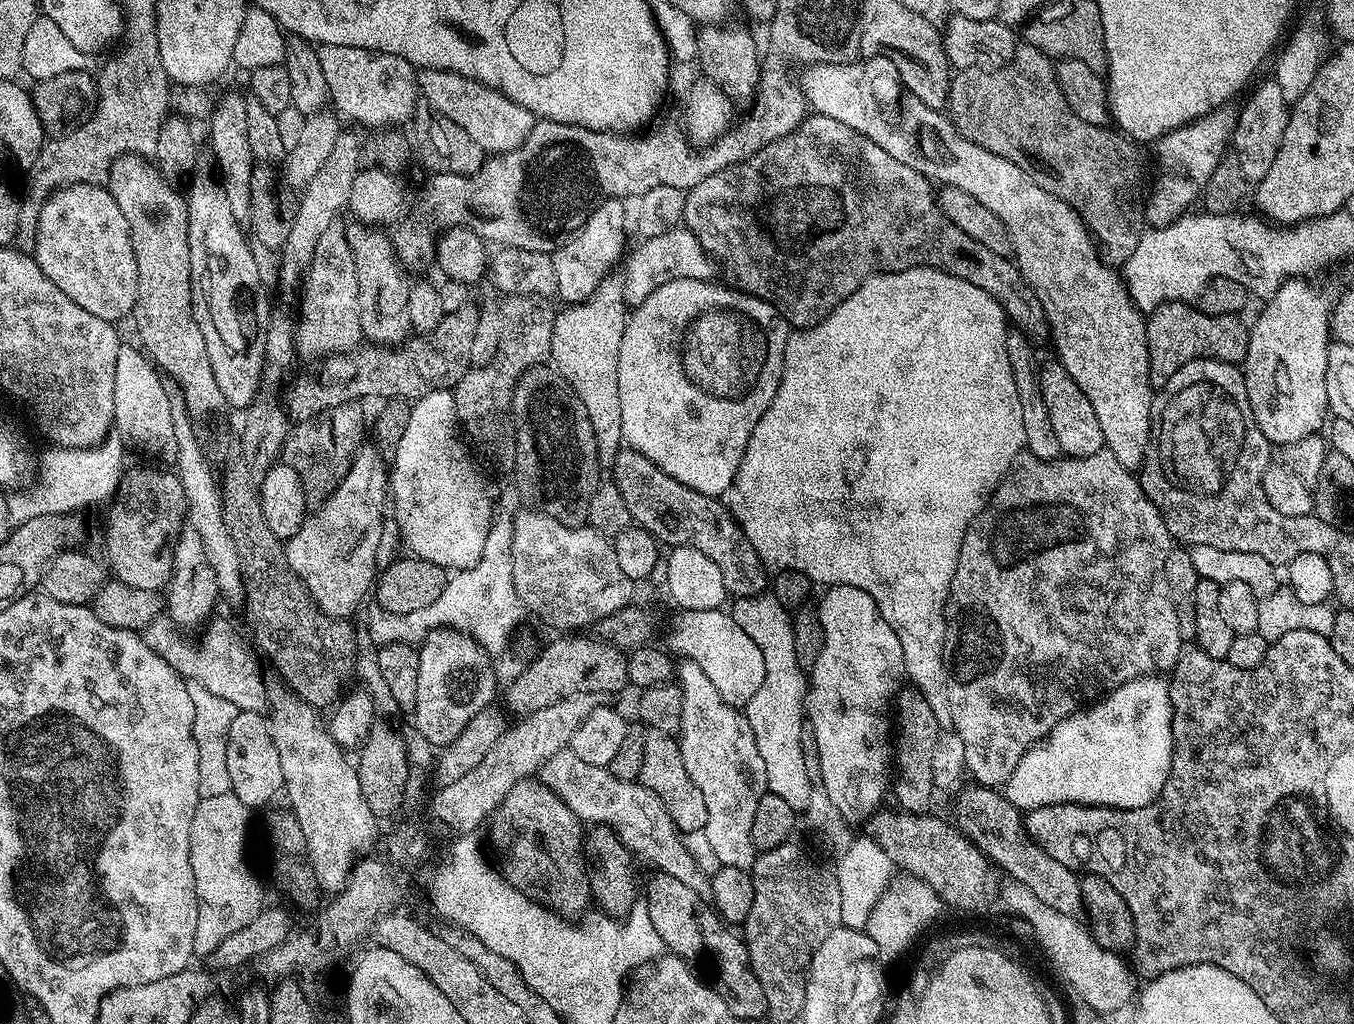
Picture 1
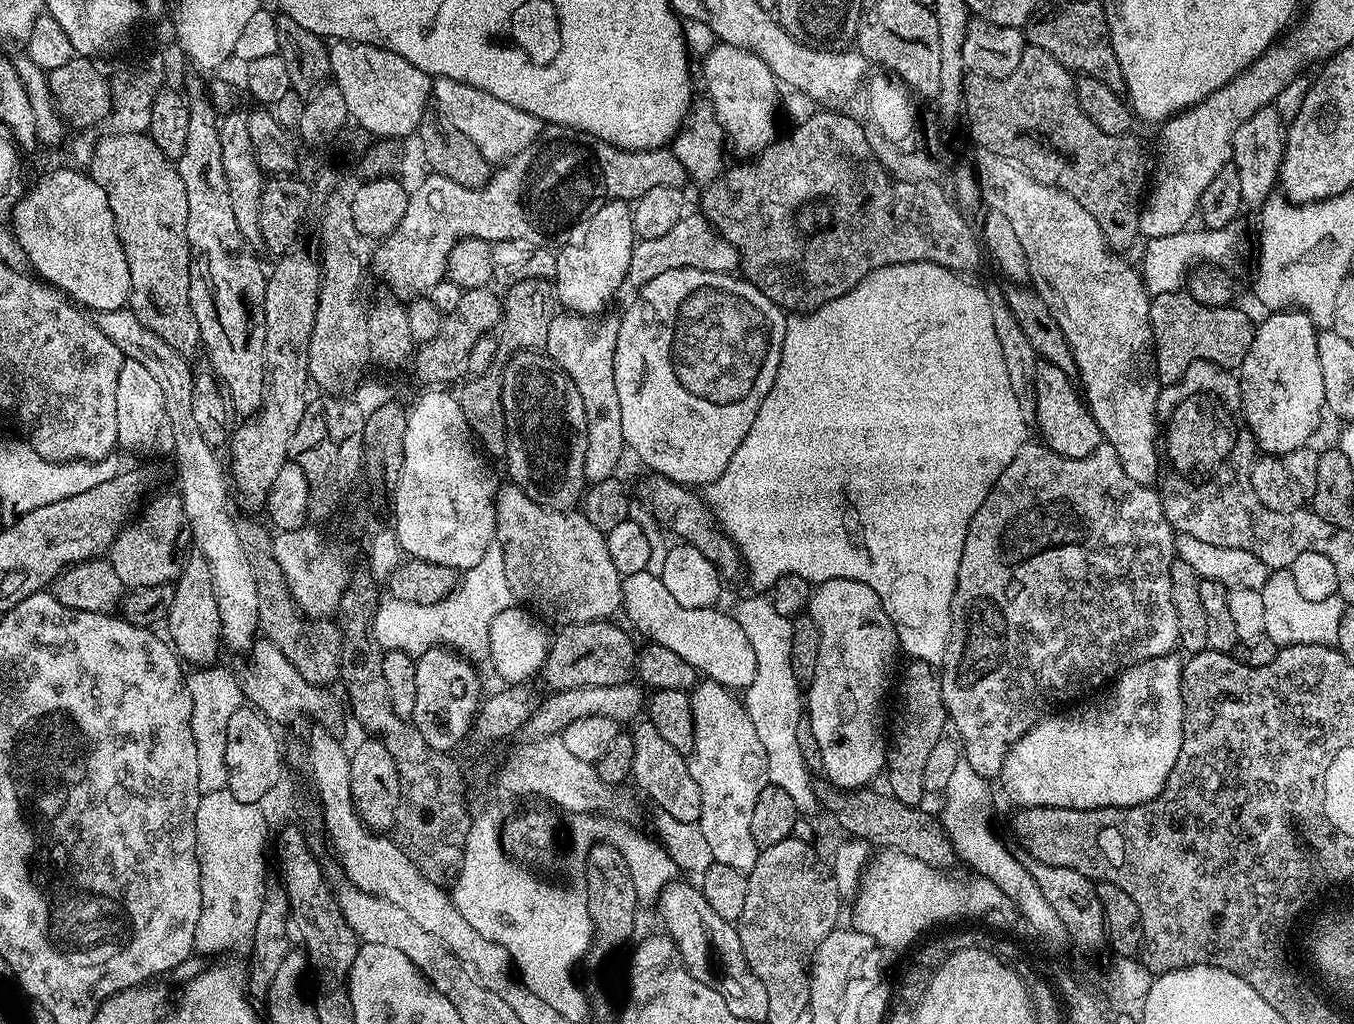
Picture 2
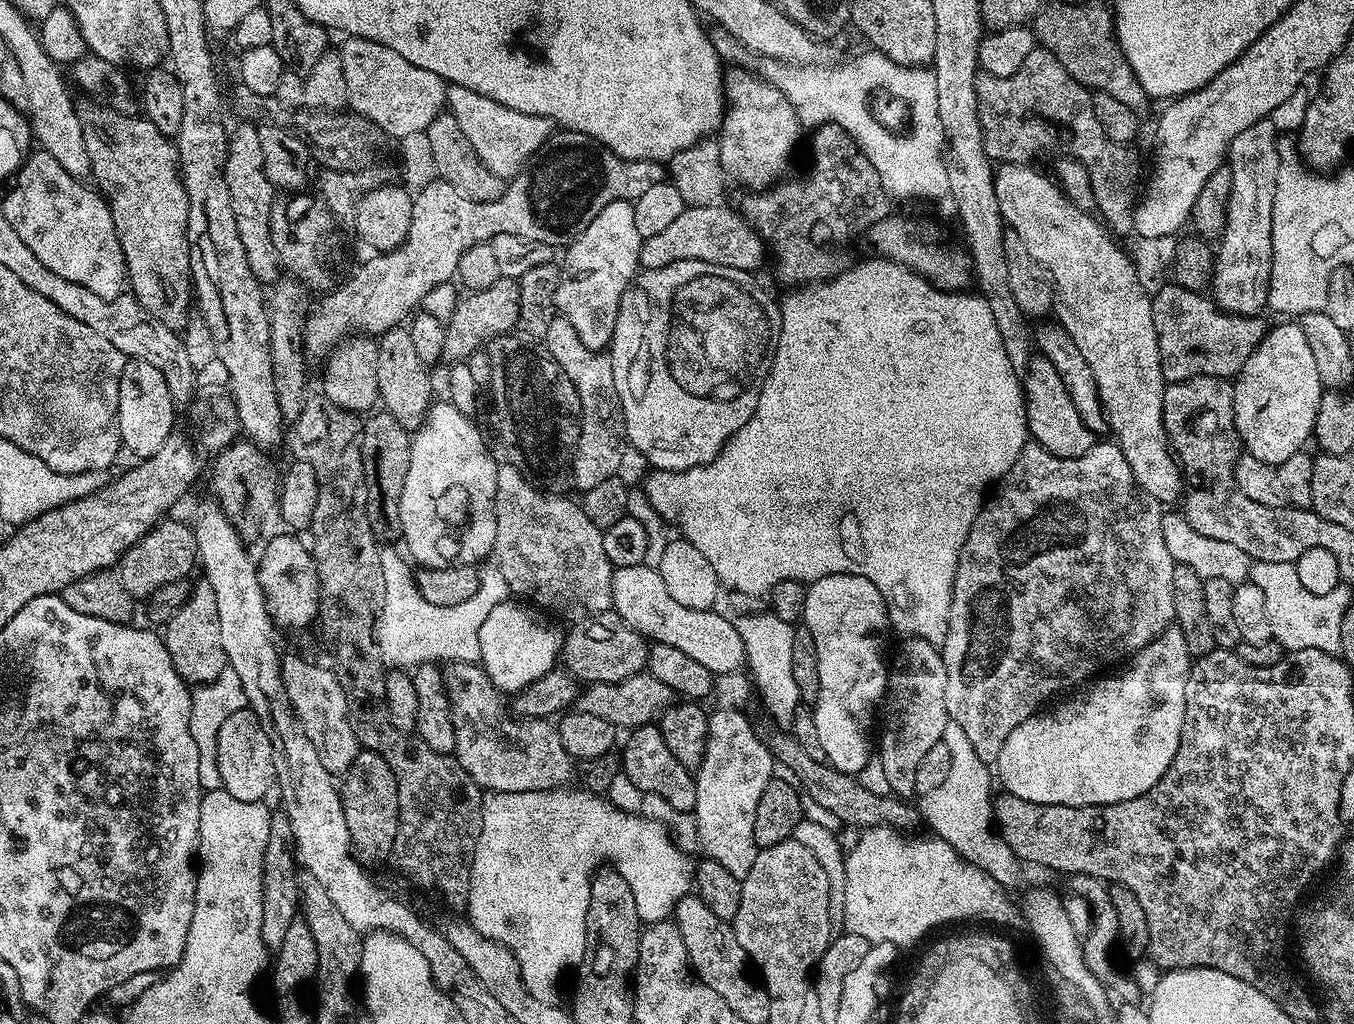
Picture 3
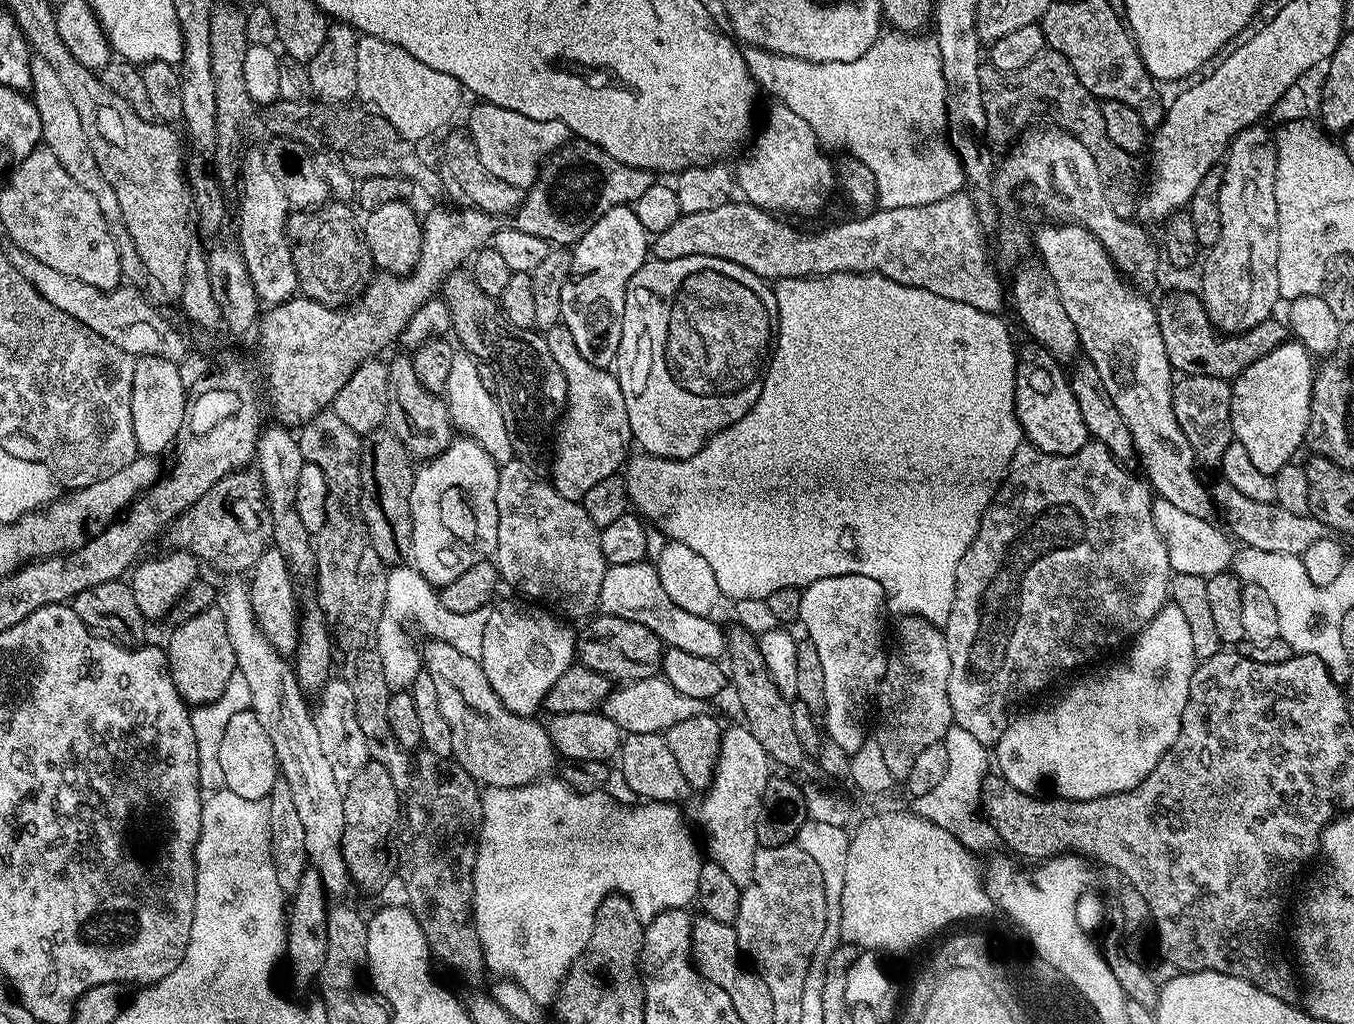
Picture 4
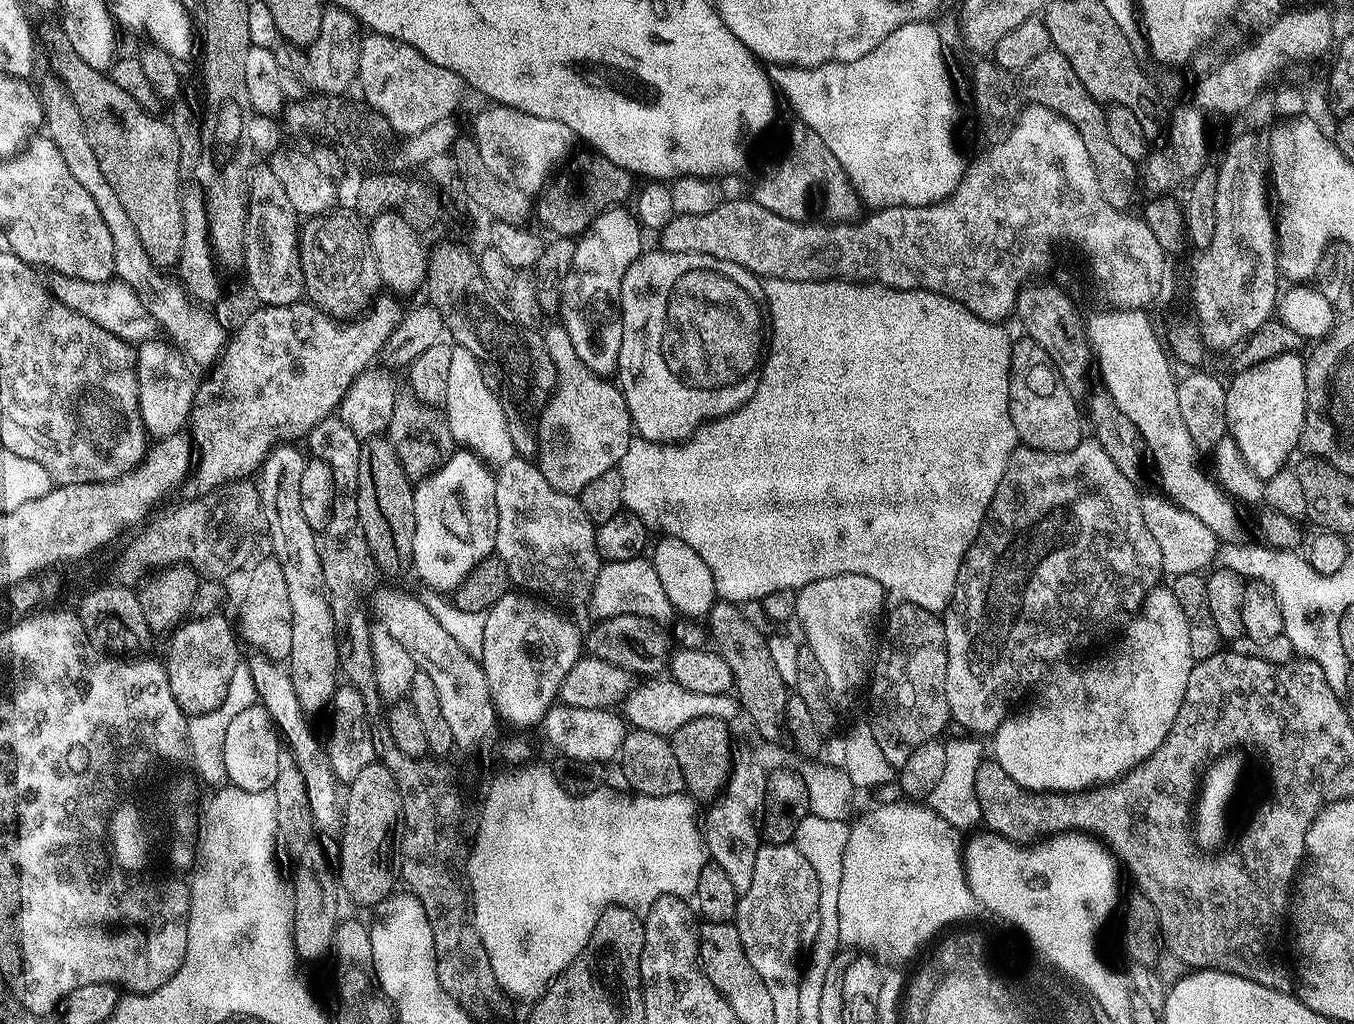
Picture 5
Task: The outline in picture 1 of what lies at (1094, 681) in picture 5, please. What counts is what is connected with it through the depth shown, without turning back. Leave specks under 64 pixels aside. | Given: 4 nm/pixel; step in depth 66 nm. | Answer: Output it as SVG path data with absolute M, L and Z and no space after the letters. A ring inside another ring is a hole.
M1163 675L1140 676L1136 680L1131 680L1122 686L1111 689L1103 698L1097 699L1091 706L1085 707L1088 708L1085 712L1077 710L1071 716L1058 721L1050 735L1045 740L1040 741L1039 744L1035 744L1020 759L1018 766L1014 766L1014 774L1010 774L1007 784L1003 785L1002 788L1004 797L1015 808L1021 810L1041 808L1051 804L1097 804L1100 808L1141 808L1150 802L1154 802L1154 798L1158 798L1162 786L1166 786L1172 765L1172 702L1168 686L1169 681Z

